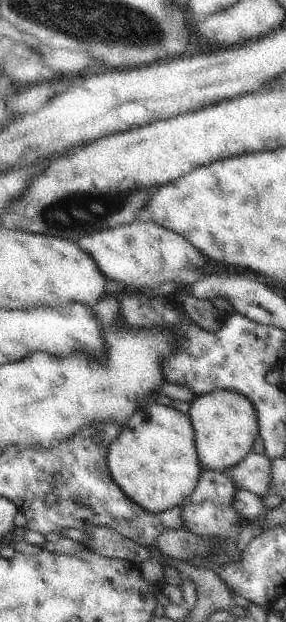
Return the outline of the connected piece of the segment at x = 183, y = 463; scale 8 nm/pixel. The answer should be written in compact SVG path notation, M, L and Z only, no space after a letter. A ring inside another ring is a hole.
M158 404L134 412L124 430L112 442L107 465L122 492L132 502L154 514L182 506L194 492L202 474L196 452L196 432L190 418L170 406L166 408Z

